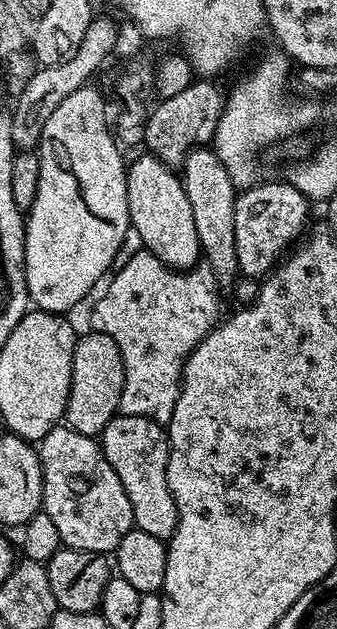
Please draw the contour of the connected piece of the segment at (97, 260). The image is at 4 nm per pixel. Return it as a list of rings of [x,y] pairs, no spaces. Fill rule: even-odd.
[[[86,84],[62,100],[42,128],[38,146],[38,195],[34,195],[32,208],[27,210],[24,226],[24,274],[28,299],[41,313],[67,314],[67,309],[74,308],[100,280],[103,282],[109,270],[117,264],[116,256],[124,245],[124,236],[130,233],[126,160],[120,154],[122,149],[110,123],[108,127],[104,97],[94,86]]]

